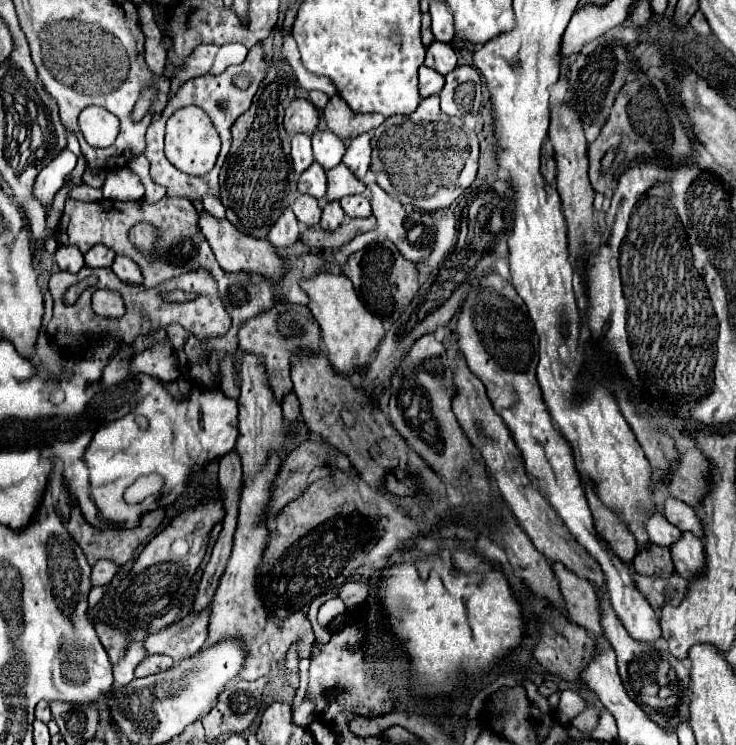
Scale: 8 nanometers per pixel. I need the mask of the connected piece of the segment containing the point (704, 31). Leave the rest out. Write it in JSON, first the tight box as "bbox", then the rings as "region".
{"bbox":[689,11,711,37],"region":[[[697,11],[695,15],[693,15],[693,19],[691,19],[691,23],[689,23],[701,37],[711,37],[711,29],[709,29],[709,23],[707,23],[707,19],[703,19],[703,13],[701,11]]]}

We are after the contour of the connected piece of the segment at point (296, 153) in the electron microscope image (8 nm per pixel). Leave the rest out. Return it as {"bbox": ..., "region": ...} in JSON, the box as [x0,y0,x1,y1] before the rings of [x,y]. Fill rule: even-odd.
{"bbox":[291,135,313,173],"region":[[[295,135],[293,137],[291,159],[293,159],[293,169],[297,173],[303,173],[313,163],[313,151],[311,151],[311,137],[309,135]]]}

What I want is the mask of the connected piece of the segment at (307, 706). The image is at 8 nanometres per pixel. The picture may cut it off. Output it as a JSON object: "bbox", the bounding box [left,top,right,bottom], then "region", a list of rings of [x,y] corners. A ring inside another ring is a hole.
{"bbox":[293,699,315,727],"region":[[[305,699],[299,707],[295,707],[293,709],[293,723],[295,725],[301,725],[301,727],[307,727],[309,721],[315,719],[315,707],[313,705],[315,705],[313,701]]]}

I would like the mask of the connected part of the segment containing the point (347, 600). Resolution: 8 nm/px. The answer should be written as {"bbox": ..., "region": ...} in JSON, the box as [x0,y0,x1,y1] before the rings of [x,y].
{"bbox":[337,583,369,607],"region":[[[345,583],[345,585],[337,591],[337,597],[339,597],[347,607],[365,601],[367,595],[369,595],[369,587],[367,587],[367,585],[349,585],[349,583]]]}

